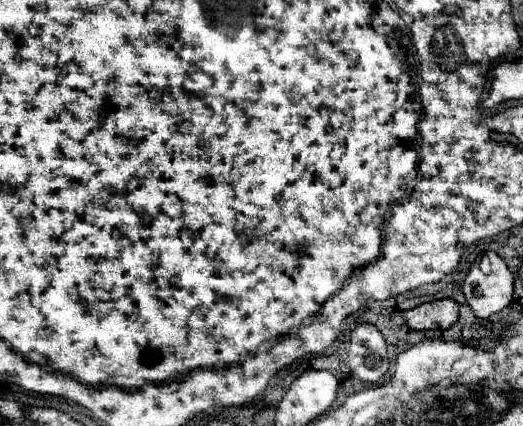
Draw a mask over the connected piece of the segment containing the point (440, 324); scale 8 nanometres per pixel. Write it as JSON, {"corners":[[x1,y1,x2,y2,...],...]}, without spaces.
{"corners":[[440,299,418,305,404,313,410,329,448,329,458,321,458,303,454,299]]}

